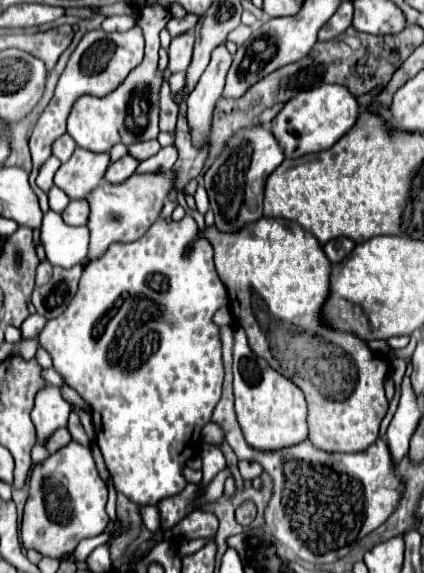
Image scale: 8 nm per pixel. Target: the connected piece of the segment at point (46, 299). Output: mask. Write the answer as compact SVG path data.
M79 265L71 269L55 267L49 283L45 283L43 287L35 287L33 291L31 303L35 305L37 313L43 315L45 319L53 319L61 315L77 291L81 271L83 269Z

